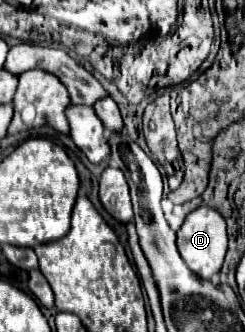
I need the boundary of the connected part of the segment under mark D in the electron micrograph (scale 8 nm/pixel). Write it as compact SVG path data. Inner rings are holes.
M199 206L197 210L193 210L183 226L177 232L177 250L181 254L181 258L185 260L185 264L203 280L211 280L223 266L225 260L225 252L227 252L227 232L225 232L225 218L209 208L209 206Z

